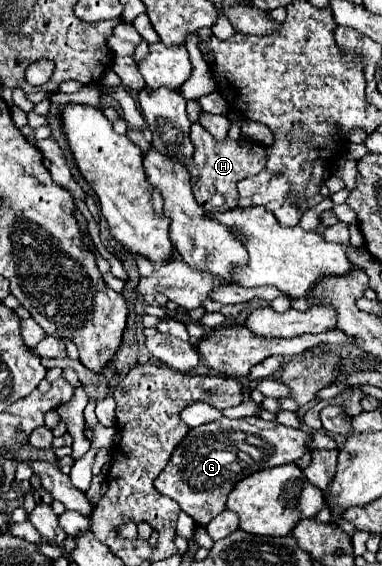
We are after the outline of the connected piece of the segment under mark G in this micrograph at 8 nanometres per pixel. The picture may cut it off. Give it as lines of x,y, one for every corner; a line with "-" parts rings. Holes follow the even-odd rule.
221,417
219,421
191,429
183,437
179,447
175,447
167,467
155,479
155,489
175,499
181,511
187,513
197,527
205,527
217,513
225,509
227,495
241,479
267,467
295,463
311,451
311,443
313,437
309,431
285,427
277,421
263,421
261,417
-
237,441
241,441
241,463
233,461
231,457
237,453

